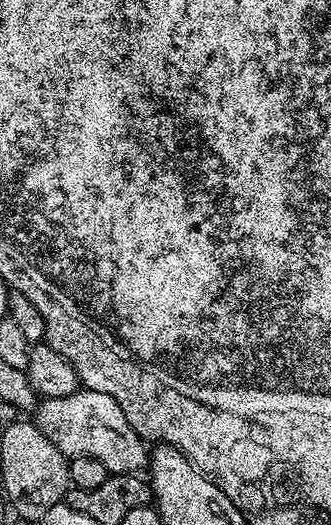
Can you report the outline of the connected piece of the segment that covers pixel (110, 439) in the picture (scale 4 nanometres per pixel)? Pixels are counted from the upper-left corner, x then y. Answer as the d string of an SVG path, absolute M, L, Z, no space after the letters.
M81 387L74 394L66 394L66 398L41 399L34 412L34 422L42 430L42 434L46 434L46 438L50 438L50 442L54 442L54 446L58 446L58 450L64 457L98 458L98 462L102 462L102 466L106 466L109 474L118 472L136 474L141 471L140 467L143 469L149 463L149 445L143 436L136 433L134 426L130 426L122 406L118 406L118 402L114 402L114 398L110 398L110 394L98 394L98 390Z

